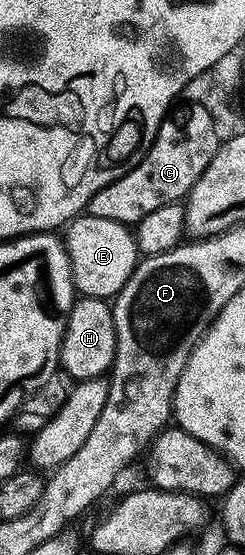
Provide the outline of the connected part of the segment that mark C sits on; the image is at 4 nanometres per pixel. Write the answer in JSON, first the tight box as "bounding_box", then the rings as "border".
{"bounding_box":[87,103,219,227],"border":[[[204,103],[181,104],[174,104],[161,120],[159,131],[143,159],[139,159],[139,163],[135,163],[131,171],[127,171],[107,187],[95,191],[87,206],[88,216],[111,219],[115,223],[133,227],[158,207],[184,202],[191,187],[195,187],[199,175],[207,171],[207,163],[211,163],[219,140],[212,113]]]}

